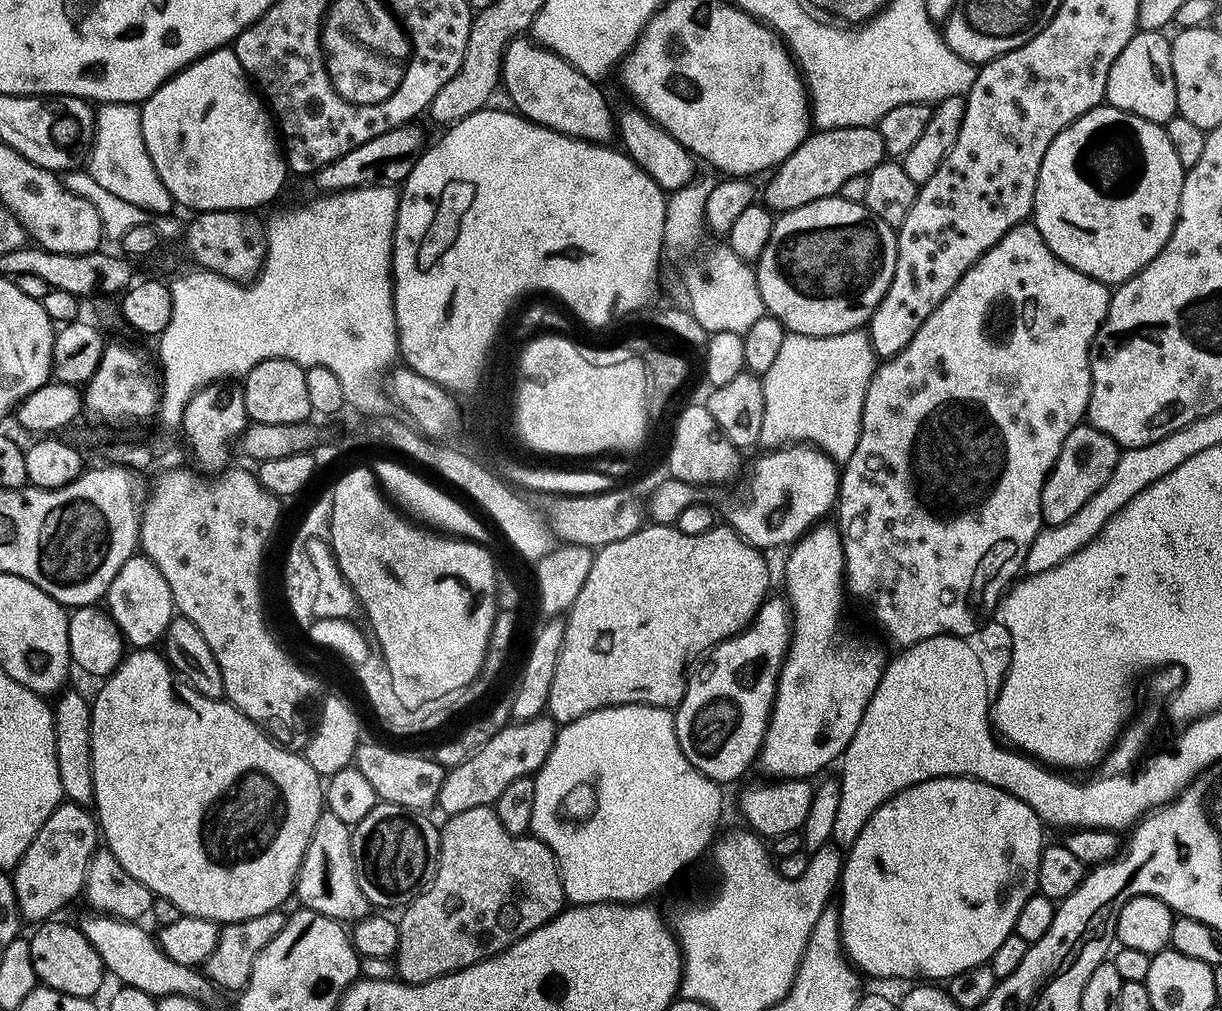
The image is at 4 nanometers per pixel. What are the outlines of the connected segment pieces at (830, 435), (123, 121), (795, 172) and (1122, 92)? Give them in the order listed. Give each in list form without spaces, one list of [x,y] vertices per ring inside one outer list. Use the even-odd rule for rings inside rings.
[[[857,330],[847,332],[846,334],[834,334],[833,336],[807,336],[797,332],[788,332],[782,338],[782,346],[779,347],[779,353],[775,356],[775,361],[771,363],[770,370],[766,370],[762,376],[765,394],[765,414],[762,417],[762,428],[759,443],[765,449],[783,448],[789,444],[811,444],[813,448],[819,448],[837,462],[843,462],[854,454],[854,446],[858,446],[858,434],[860,433],[860,423],[862,422],[862,406],[866,402],[866,390],[870,386],[872,376],[876,373],[878,367],[878,357],[872,343],[868,337],[867,331]]]
[[[100,104],[95,109],[96,132],[86,157],[86,170],[94,180],[117,198],[140,208],[144,214],[168,212],[174,208],[171,194],[162,186],[158,170],[142,138],[140,108],[135,104]]]
[[[854,126],[853,128],[826,128],[809,134],[767,177],[768,185],[762,188],[762,200],[773,213],[789,212],[798,206],[818,202],[827,196],[837,195],[851,180],[867,177],[874,166],[886,159],[879,127]]]
[[[1143,30],[1133,34],[1130,42],[1126,42],[1125,48],[1122,49],[1122,54],[1114,58],[1114,66],[1110,66],[1104,91],[1111,107],[1123,112],[1132,112],[1135,116],[1141,116],[1161,126],[1167,125],[1167,120],[1177,115],[1172,41],[1164,35],[1163,31]]]

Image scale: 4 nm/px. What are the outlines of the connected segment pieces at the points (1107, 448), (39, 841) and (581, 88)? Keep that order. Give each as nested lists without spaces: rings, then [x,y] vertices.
[[[1081,422],[1070,430],[1064,439],[1060,453],[1048,474],[1048,481],[1042,486],[1040,495],[1040,511],[1046,517],[1047,523],[1059,526],[1070,519],[1084,503],[1108,481],[1108,476],[1119,462],[1122,449],[1102,430],[1094,425]]]
[[[76,806],[56,808],[38,830],[34,842],[11,869],[11,895],[16,898],[19,915],[25,921],[47,922],[57,915],[63,904],[68,904],[82,892],[82,860],[80,864],[80,812]]]
[[[512,38],[509,41],[498,72],[502,77],[502,88],[512,99],[511,107],[519,115],[555,132],[573,136],[575,140],[588,140],[592,144],[607,145],[611,141],[608,139],[617,135],[614,108],[612,112],[603,90],[593,77],[582,74],[573,64],[542,47],[535,39]]]

